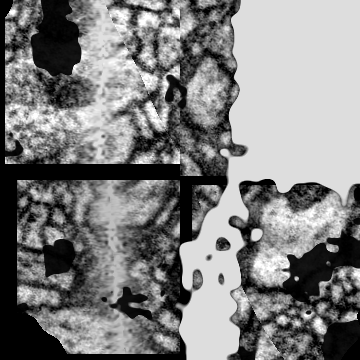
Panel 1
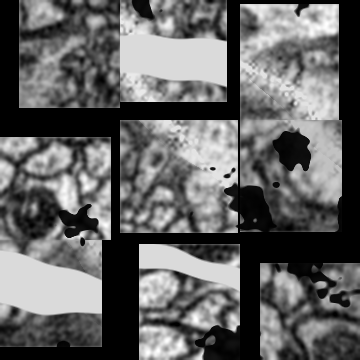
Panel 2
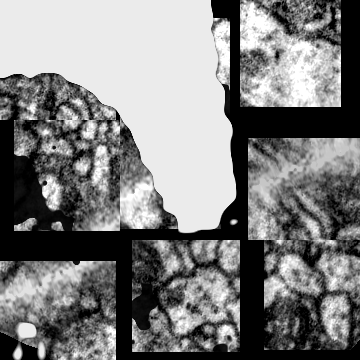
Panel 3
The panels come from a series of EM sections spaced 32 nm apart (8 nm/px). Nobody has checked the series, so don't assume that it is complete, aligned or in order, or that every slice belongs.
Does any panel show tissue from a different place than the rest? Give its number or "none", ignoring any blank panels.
none

